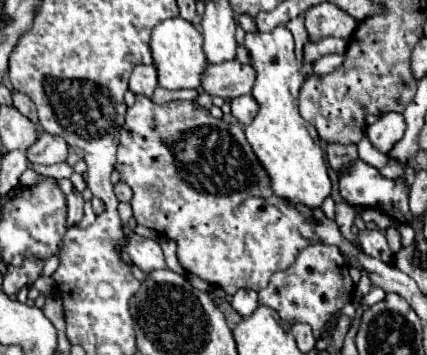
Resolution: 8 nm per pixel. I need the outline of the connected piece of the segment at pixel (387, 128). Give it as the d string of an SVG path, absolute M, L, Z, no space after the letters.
M384 113L378 117L374 125L368 125L366 133L374 147L378 147L382 153L388 153L404 135L406 121L402 113Z

